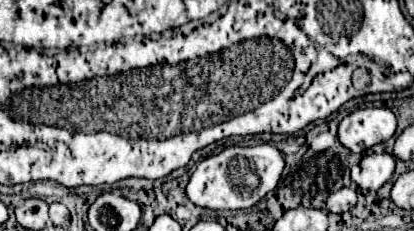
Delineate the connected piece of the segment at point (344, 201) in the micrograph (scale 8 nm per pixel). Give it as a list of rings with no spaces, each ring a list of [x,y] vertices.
[[[341,188],[333,194],[329,194],[327,198],[327,210],[333,212],[333,214],[343,214],[343,212],[349,212],[357,202],[357,194],[355,190],[351,188]]]

